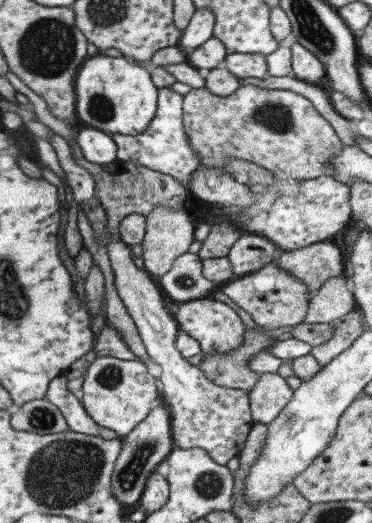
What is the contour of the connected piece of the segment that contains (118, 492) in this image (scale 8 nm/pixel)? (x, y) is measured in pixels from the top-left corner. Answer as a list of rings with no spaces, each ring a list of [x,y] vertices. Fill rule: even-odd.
[[[163,395],[161,399],[161,405],[156,406],[156,409],[152,409],[148,418],[144,419],[134,432],[122,437],[123,451],[115,465],[112,480],[115,496],[121,501],[122,505],[134,505],[136,501],[141,501],[147,479],[154,473],[156,467],[172,453],[172,445],[175,444],[171,424],[172,418],[170,417],[168,405],[163,402]]]

